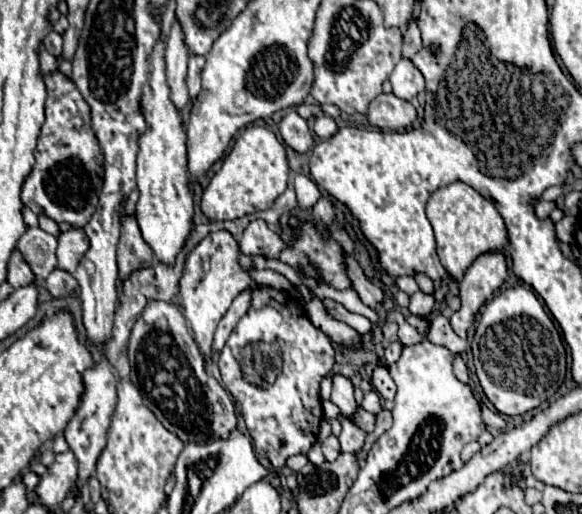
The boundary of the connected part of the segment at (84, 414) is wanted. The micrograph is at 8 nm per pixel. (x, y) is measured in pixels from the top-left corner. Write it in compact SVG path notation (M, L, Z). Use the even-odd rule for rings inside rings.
M97 354L95 370L87 370L83 374L83 380L85 380L85 394L81 398L81 406L65 428L67 444L79 462L79 482L83 482L87 474L95 472L95 462L105 446L105 434L107 434L107 426L111 420L111 410L115 408L115 384L117 384L117 378L109 372L107 360L101 354Z

